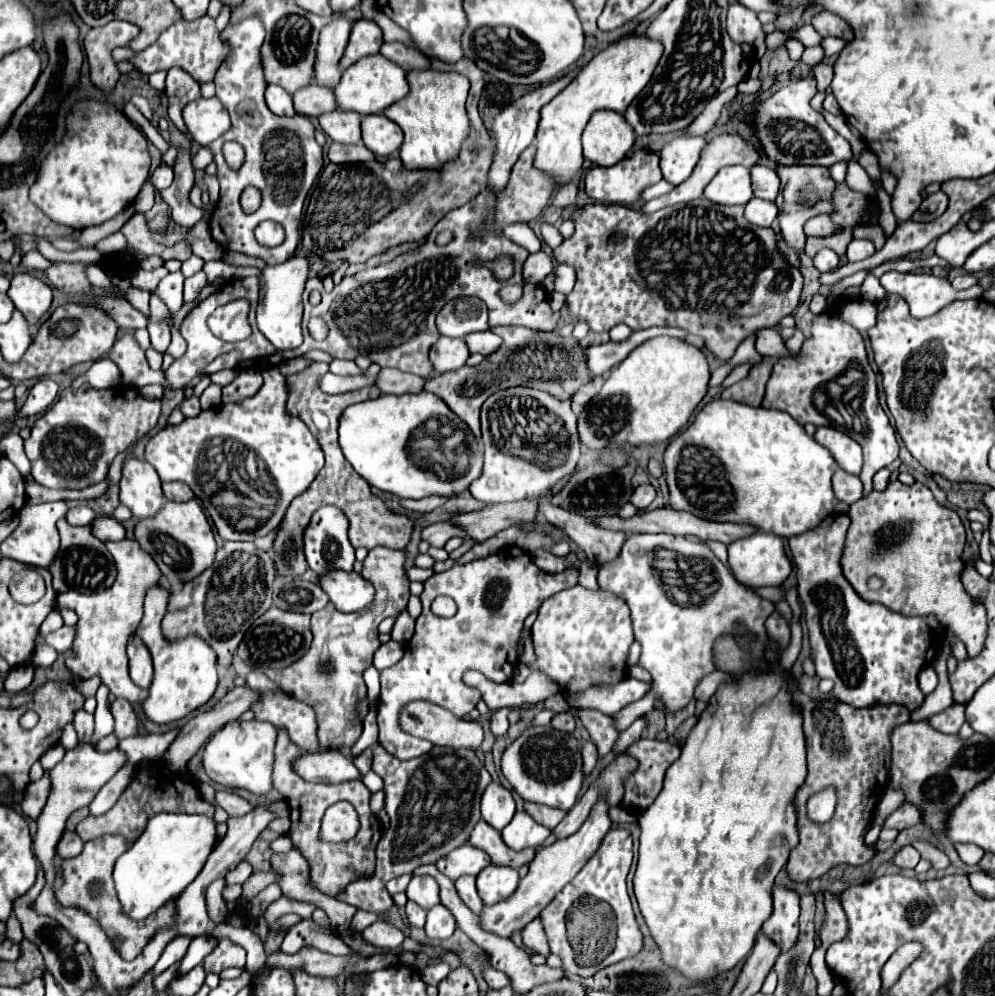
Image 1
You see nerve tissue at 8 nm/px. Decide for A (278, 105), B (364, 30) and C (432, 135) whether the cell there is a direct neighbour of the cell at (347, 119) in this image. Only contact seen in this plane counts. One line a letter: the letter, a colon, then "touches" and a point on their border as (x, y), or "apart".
A: apart
B: apart
C: apart

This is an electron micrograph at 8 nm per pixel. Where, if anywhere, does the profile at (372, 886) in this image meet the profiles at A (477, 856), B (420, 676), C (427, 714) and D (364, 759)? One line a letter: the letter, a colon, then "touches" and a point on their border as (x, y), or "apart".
A: touches (450, 851)
B: touches (388, 751)
C: touches (454, 747)
D: touches (372, 757)

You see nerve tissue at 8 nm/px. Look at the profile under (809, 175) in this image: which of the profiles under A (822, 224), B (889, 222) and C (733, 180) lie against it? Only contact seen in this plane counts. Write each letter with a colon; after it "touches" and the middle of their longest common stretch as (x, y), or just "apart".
A: touches (813, 217)
B: apart
C: apart

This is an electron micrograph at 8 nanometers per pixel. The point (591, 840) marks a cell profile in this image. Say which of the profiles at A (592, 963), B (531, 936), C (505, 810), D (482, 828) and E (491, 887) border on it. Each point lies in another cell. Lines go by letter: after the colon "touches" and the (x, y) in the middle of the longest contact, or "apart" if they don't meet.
A: touches (576, 875)
B: touches (529, 922)
C: apart
D: touches (533, 857)
E: touches (505, 898)

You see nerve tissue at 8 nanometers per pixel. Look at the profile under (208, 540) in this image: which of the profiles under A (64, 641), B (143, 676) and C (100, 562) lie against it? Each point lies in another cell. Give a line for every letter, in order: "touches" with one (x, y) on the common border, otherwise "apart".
A: apart
B: apart
C: apart

